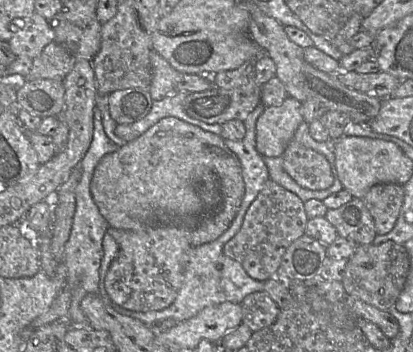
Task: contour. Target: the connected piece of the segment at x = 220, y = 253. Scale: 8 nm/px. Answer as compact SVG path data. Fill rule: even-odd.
M236 213L229 228L220 237L212 242L193 248L190 259L185 267L183 283L175 301L165 309L149 312L127 310L115 303L106 292L106 274L120 252L117 241L106 232L102 241L103 258L99 269L99 292L101 297L120 314L135 318L146 325L156 325L167 319L172 319L177 322L186 321L197 315L204 308L223 302L241 304L244 298L251 293L264 291L264 282L250 277L239 262L226 256L224 253L224 245L239 231L244 215L245 213Z

